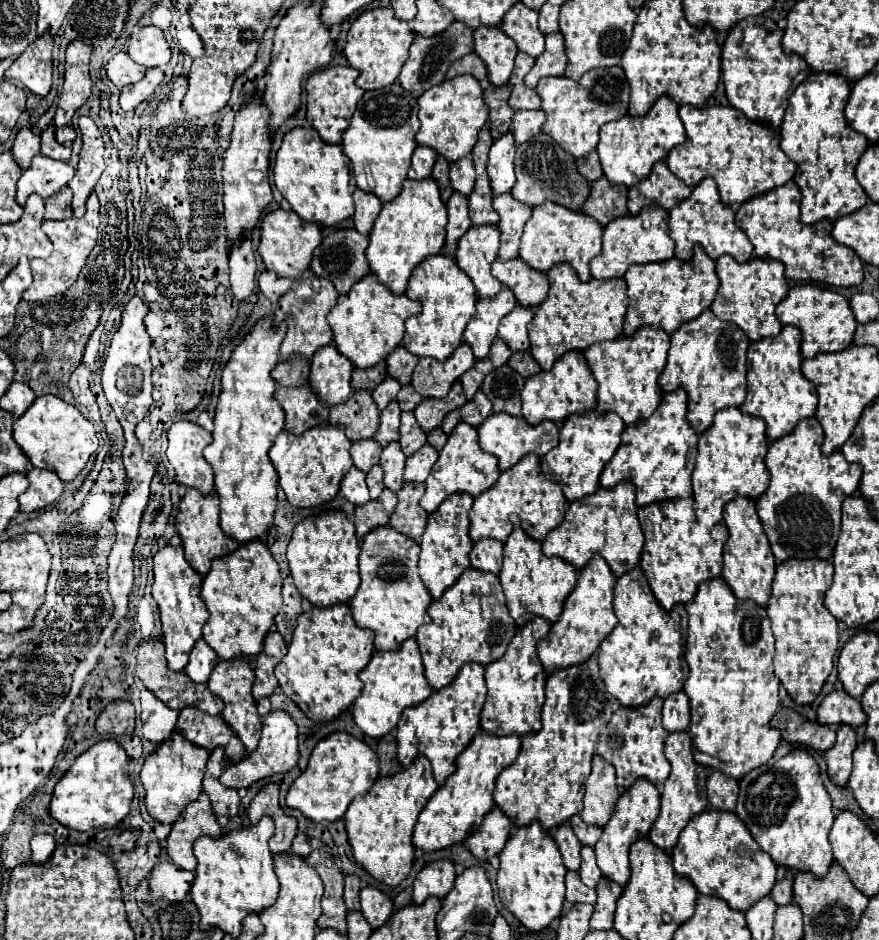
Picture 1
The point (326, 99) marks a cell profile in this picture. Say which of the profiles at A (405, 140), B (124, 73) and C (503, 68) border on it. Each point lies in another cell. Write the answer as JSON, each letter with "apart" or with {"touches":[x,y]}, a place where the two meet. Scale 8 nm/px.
{"A":{"touches":[351,118]},"B":"apart","C":"apart"}

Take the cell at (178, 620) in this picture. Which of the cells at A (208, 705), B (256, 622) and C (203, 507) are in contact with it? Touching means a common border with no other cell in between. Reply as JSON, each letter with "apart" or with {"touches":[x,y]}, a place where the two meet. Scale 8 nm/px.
{"A":{"touches":[166,659]},"B":{"touches":[205,606]},"C":{"touches":[189,563]}}

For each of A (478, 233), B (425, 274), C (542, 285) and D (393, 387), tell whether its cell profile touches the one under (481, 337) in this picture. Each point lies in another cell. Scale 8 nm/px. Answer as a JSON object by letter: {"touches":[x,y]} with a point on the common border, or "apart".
{"A":{"touches":[491,298]},"B":{"touches":[468,320]},"C":{"touches":[512,293]},"D":"apart"}

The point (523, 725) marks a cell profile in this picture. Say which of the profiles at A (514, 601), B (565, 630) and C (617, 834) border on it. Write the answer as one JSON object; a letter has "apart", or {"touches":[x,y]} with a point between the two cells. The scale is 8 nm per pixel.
{"A":{"touches":[534,618]},"B":{"touches":[537,653]},"C":"apart"}

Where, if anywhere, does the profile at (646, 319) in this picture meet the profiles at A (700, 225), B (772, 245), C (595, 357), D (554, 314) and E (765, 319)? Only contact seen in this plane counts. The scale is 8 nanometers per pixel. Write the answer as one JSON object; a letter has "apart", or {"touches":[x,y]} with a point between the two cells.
{"A":{"touches":[693,254]},"B":"apart","C":{"touches":[647,325]},"D":{"touches":[626,306]},"E":{"touches":[718,286]}}

